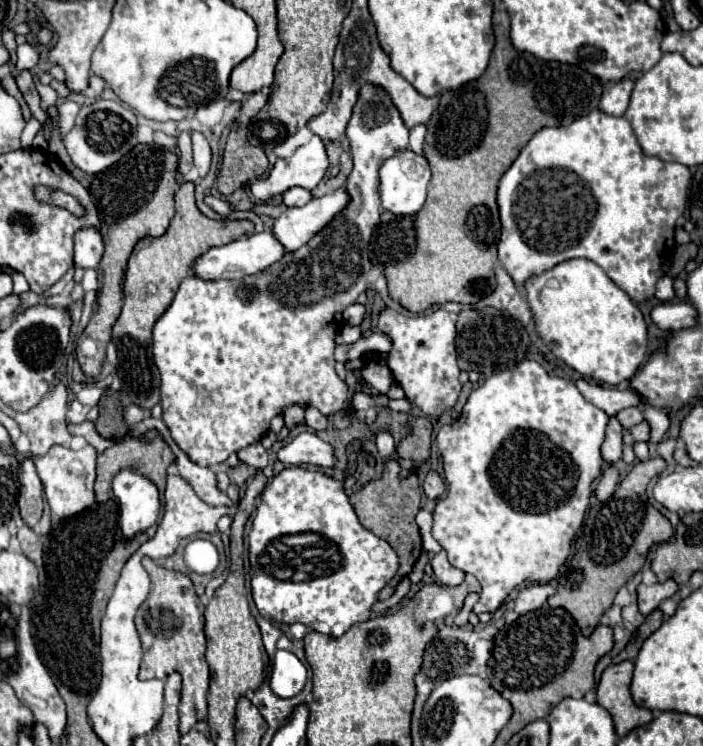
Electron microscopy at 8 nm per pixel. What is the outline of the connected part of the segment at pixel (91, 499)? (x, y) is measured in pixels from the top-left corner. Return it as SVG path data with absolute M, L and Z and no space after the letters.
M53 445L47 455L43 457L37 457L33 453L21 453L23 457L31 459L35 469L37 469L37 475L43 483L43 489L45 489L45 497L47 497L47 503L51 507L51 513L59 519L65 519L65 517L71 517L75 513L81 513L83 509L91 507L95 503L95 491L93 491L93 483L95 483L95 461L97 461L97 451L91 447L91 445L85 445L83 449L67 449L67 447L61 447L61 445Z

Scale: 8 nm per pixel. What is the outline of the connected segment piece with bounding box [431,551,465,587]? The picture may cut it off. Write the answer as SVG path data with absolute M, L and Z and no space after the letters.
M439 551L439 553L433 557L431 567L433 567L433 573L435 573L437 581L443 583L443 585L449 585L449 587L461 585L463 577L465 577L465 573L463 573L461 569L455 569L455 567L447 561L447 553L445 553L445 551Z

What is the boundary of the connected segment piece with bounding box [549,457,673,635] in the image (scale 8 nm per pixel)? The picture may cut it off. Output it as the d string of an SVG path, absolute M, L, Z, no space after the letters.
M661 457L637 463L607 501L591 499L583 527L575 537L575 549L559 575L557 593L549 597L551 607L565 607L577 619L583 635L593 633L601 615L613 605L619 587L643 567L649 547L665 543L673 535L669 519L649 503L645 493L649 481L665 471L665 467L667 463Z

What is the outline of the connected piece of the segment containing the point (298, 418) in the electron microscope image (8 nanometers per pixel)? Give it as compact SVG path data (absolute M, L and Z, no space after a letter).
M291 405L283 411L283 417L285 417L285 425L287 427L293 427L297 423L303 423L303 417L305 417L305 409L301 405Z

